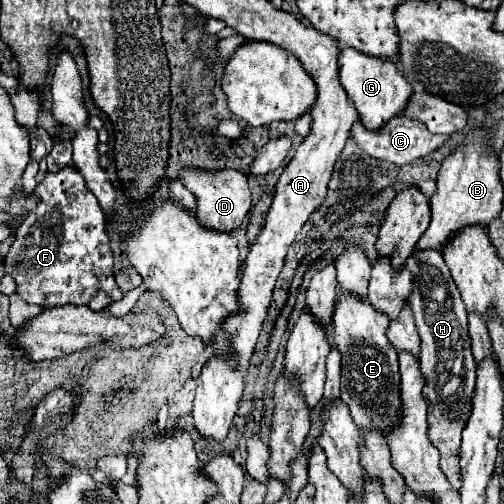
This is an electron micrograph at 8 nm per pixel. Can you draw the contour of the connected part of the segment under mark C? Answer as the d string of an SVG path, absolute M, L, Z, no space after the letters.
M396 116L394 120L390 120L382 130L378 132L370 132L366 130L360 122L356 122L352 126L352 136L356 140L356 144L366 152L370 154L372 158L376 160L384 160L384 162L392 162L396 166L404 166L404 164L410 164L414 160L420 160L420 158L426 158L430 156L432 152L436 152L440 146L444 146L448 142L446 136L438 136L438 134L432 134L428 132L428 128L418 122L418 120L412 120L412 118L406 118L406 116Z

